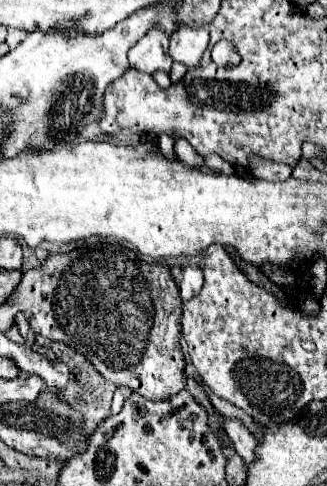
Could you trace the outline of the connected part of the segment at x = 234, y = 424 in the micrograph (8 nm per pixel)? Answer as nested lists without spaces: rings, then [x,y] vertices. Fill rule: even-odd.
[[[225,419],[225,431],[229,435],[229,439],[233,441],[237,453],[245,459],[245,463],[253,463],[255,457],[255,447],[257,447],[257,439],[243,427],[241,421],[237,419]]]

